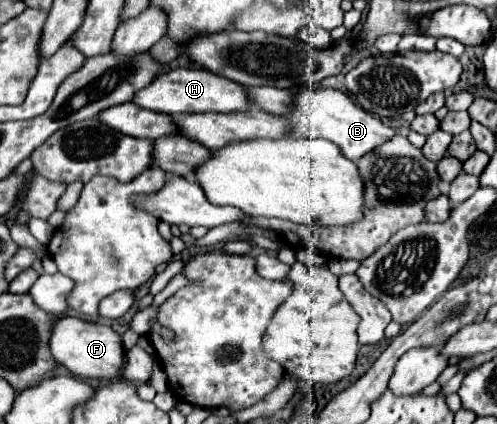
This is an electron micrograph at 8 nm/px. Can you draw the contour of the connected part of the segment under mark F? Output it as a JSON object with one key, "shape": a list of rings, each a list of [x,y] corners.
{"shape":[[[54,315],[52,317],[52,335],[50,335],[50,353],[56,363],[68,367],[78,377],[92,379],[116,379],[124,365],[124,347],[116,331],[106,325],[90,323],[80,317]]]}

